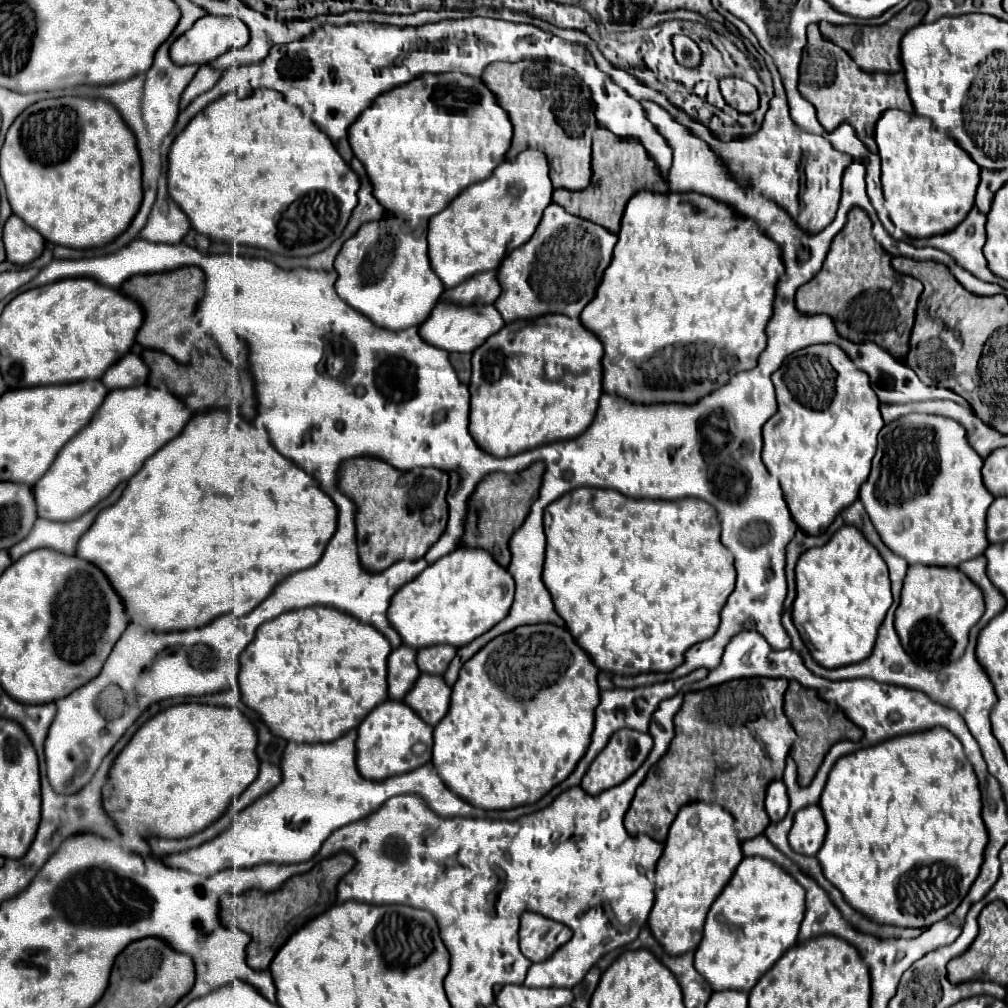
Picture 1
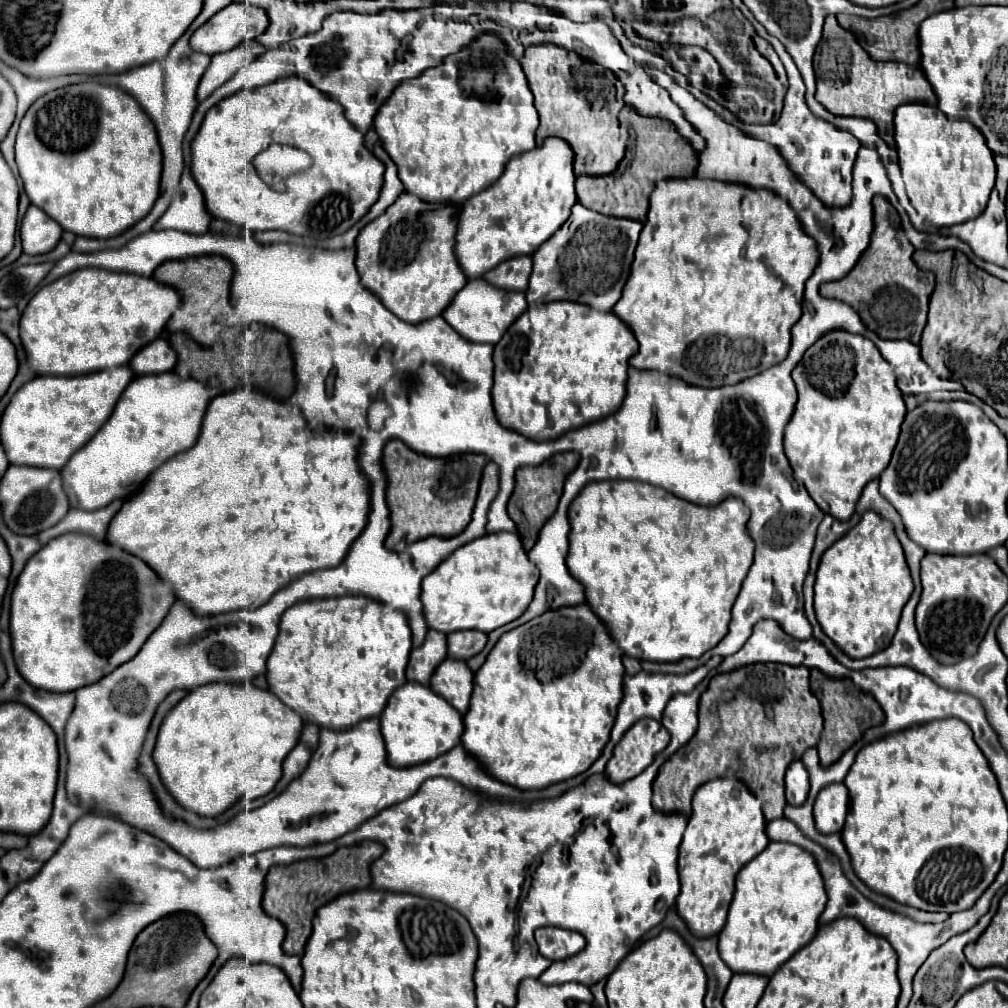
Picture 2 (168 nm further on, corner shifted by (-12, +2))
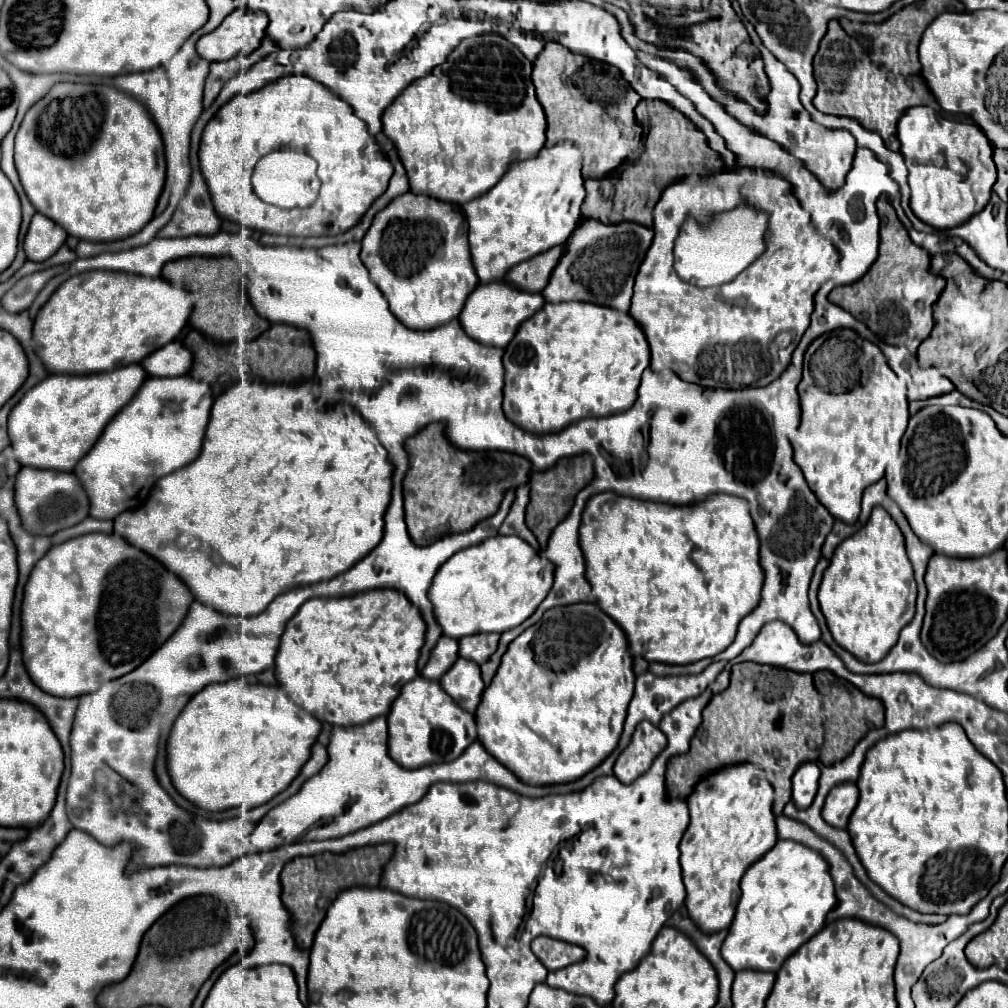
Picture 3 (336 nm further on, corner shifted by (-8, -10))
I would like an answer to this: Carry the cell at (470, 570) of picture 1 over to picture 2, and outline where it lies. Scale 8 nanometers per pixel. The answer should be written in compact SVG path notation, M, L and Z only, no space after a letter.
M488 533L458 547L422 581L420 601L430 629L440 633L476 629L490 633L518 619L532 601L538 571L528 561L516 533Z

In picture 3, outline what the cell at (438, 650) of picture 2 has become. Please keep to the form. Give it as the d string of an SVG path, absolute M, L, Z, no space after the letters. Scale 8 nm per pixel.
M442 635L438 645L432 649L430 661L426 663L422 677L426 679L440 679L458 659L458 639Z

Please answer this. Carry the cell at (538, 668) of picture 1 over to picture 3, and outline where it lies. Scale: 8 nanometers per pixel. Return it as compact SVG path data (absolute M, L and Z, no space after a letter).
M596 603L554 607L514 639L476 709L478 739L524 783L550 785L584 777L618 745L628 701L634 695L634 657L618 623Z

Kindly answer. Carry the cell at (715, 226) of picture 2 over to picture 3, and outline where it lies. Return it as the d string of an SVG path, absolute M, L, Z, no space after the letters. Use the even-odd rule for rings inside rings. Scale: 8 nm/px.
M736 167L730 171L720 171L712 175L688 175L670 187L664 189L656 209L654 209L654 241L648 249L644 263L636 275L636 287L632 297L630 315L642 325L650 349L654 371L672 369L680 379L714 389L744 389L744 387L764 387L778 379L784 369L790 365L792 353L798 347L804 331L810 325L810 315L814 311L814 295L826 283L834 269L840 263L840 253L828 239L824 239L810 221L810 215L800 207L798 199L792 193L792 185L772 171ZM742 199L748 199L762 211L768 211L770 225L766 243L768 249L764 255L746 267L732 283L724 287L700 289L684 283L672 271L672 243L676 239L676 231L680 223L684 223L686 215L696 215L698 219L708 217L712 211L724 211L736 207Z

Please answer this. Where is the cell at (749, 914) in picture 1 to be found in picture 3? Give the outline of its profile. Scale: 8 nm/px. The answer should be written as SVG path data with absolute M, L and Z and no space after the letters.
M780 839L764 857L752 863L744 873L740 887L742 897L738 901L734 921L722 945L722 955L734 971L756 969L776 973L782 967L784 959L788 959L788 955L792 955L800 945L804 945L812 935L816 935L824 927L826 915L836 903L834 881L830 877L830 867L826 859L818 851L790 839Z

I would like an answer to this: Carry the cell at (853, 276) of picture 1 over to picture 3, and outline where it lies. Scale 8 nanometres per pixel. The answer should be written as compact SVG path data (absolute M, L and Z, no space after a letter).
M888 197L878 199L880 211L880 255L870 271L856 283L836 287L828 299L850 311L856 319L866 323L888 345L904 345L916 353L918 345L932 331L932 305L946 287L946 279L930 271L930 253L914 245L906 227L896 219Z

